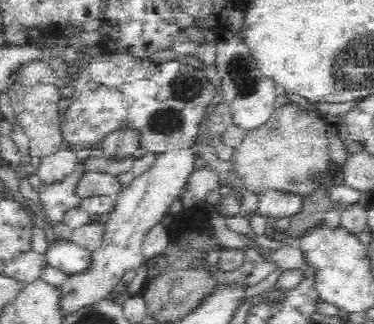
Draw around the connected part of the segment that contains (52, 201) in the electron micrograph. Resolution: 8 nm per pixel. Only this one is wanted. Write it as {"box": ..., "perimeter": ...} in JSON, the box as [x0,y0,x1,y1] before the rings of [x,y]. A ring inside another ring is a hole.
{"box":[36,160,85,228],"perimeter":[[[79,160],[69,176],[52,185],[43,183],[36,190],[45,210],[45,224],[49,224],[49,228],[61,224],[69,210],[80,206],[82,198],[77,195],[77,184],[85,174],[85,163]]]}

